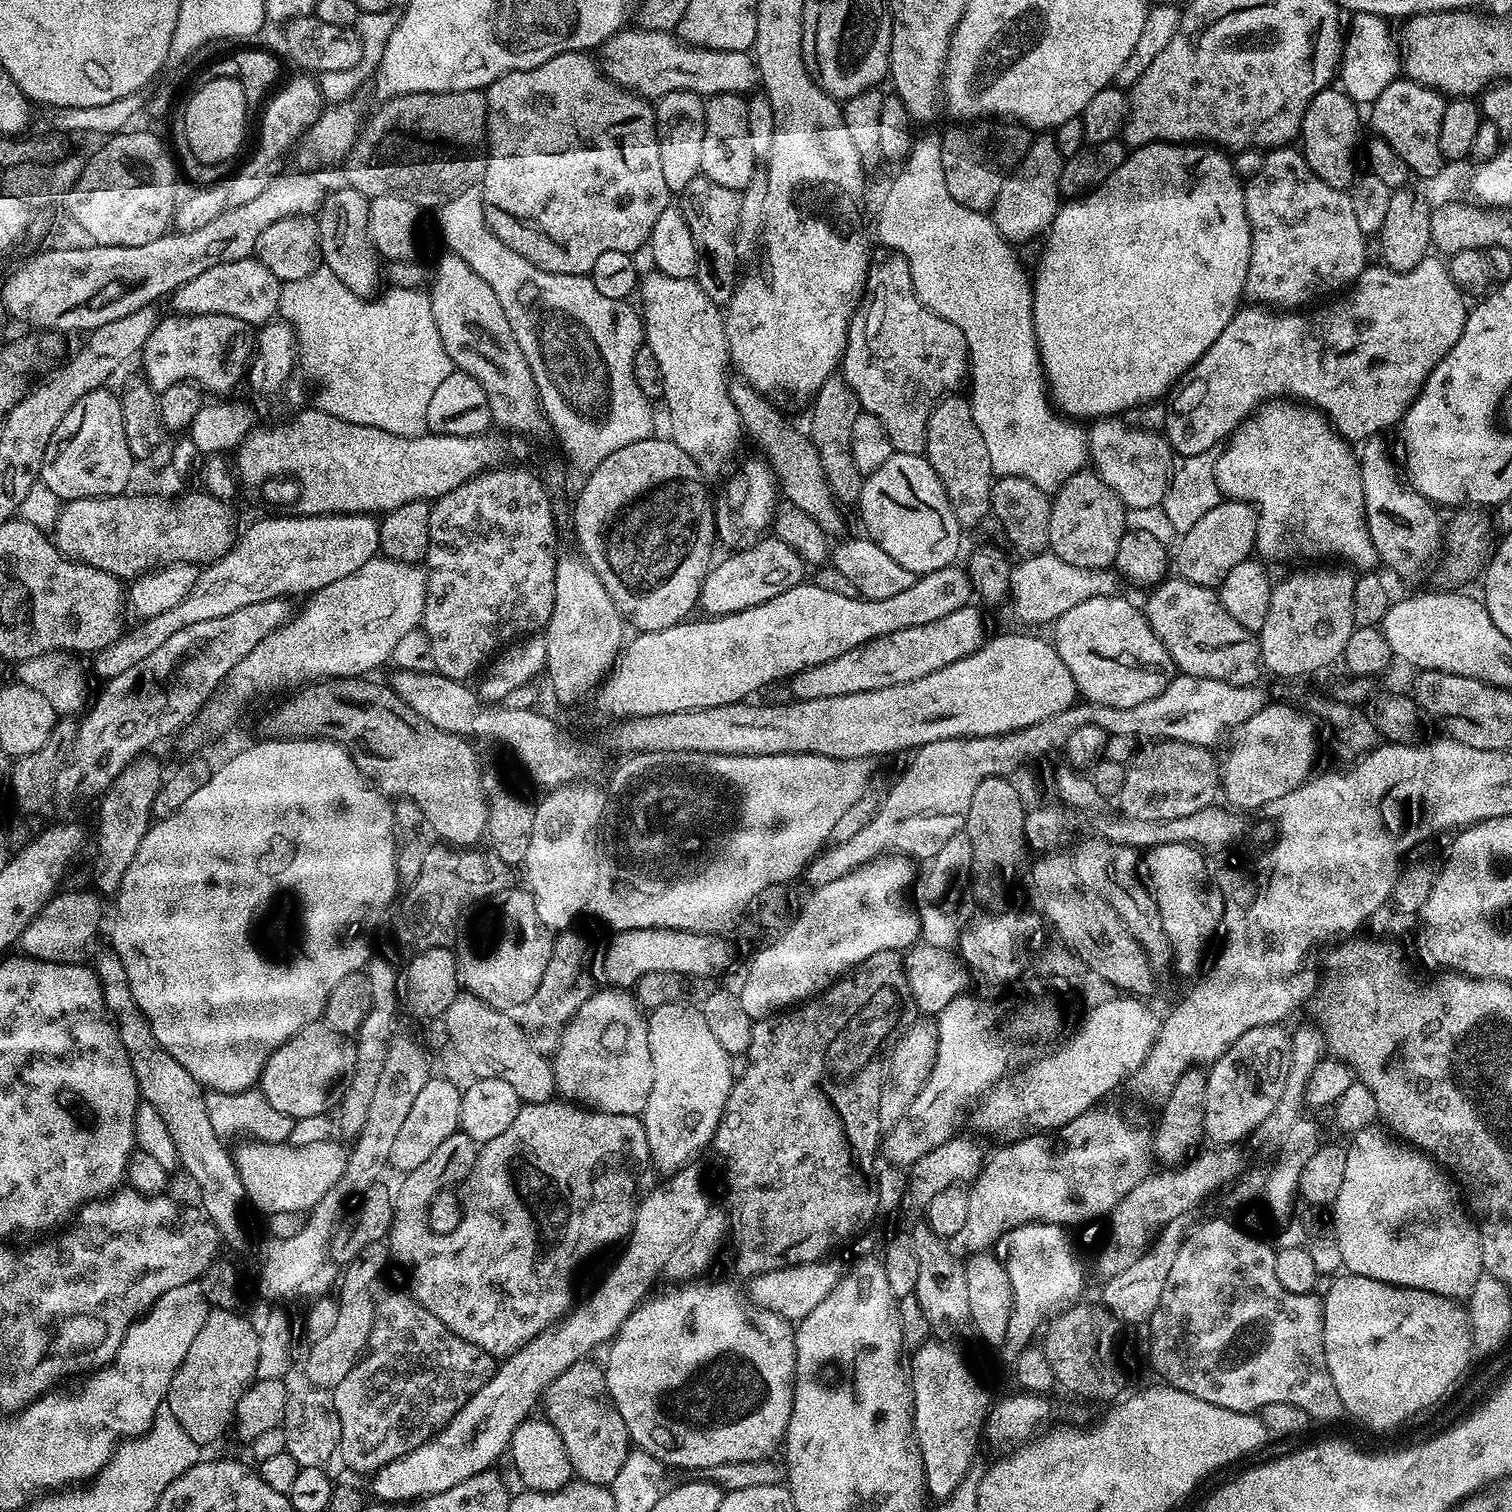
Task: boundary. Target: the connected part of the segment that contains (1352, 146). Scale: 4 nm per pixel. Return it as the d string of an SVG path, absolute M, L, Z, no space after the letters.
M1329 86L1308 103L1304 121L1300 123L1298 140L1310 170L1314 170L1322 182L1335 188L1347 189L1358 175L1356 143L1360 140L1360 112L1361 109L1343 90Z

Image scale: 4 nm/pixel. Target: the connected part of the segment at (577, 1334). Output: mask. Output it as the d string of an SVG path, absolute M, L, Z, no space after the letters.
M677 1170L667 1177L668 1180L665 1184L660 1184L657 1186L653 1192L645 1191L643 1193L642 1199L637 1203L636 1206L636 1216L632 1220L632 1230L628 1233L626 1237L626 1243L623 1245L624 1253L617 1258L612 1264L612 1269L605 1274L600 1280L600 1285L589 1294L588 1300L584 1300L575 1305L571 1310L564 1313L560 1317L558 1323L546 1330L542 1330L535 1338L530 1342L526 1342L524 1348L518 1349L512 1356L501 1359L499 1361L498 1367L495 1374L492 1375L490 1379L486 1382L486 1386L482 1386L482 1390L478 1390L474 1395L472 1395L466 1402L466 1406L462 1406L462 1410L458 1414L454 1414L454 1418L450 1418L450 1422L446 1427L440 1429L431 1440L427 1440L426 1443L416 1447L412 1451L408 1451L406 1454L398 1459L394 1459L392 1462L386 1464L384 1467L380 1468L379 1471L373 1473L371 1477L372 1480L372 1490L375 1494L373 1496L382 1502L387 1503L405 1503L417 1499L423 1499L425 1496L433 1496L434 1494L442 1494L442 1490L450 1490L450 1486L458 1486L458 1482L466 1482L466 1478L474 1478L474 1474L482 1474L483 1472L489 1471L493 1467L492 1464L500 1455L505 1455L508 1452L508 1444L512 1440L512 1435L514 1430L520 1425L521 1421L529 1419L532 1407L537 1407L538 1401L543 1397L545 1389L550 1385L550 1383L558 1378L559 1375L570 1366L574 1366L575 1363L583 1361L585 1358L591 1357L591 1352L595 1350L596 1347L601 1344L601 1346L607 1345L611 1341L612 1337L615 1336L617 1330L622 1326L622 1322L626 1322L626 1318L630 1318L630 1314L634 1311L641 1302L649 1295L648 1283L655 1278L659 1272L663 1273L668 1267L670 1258L674 1254L674 1250L678 1250L683 1246L683 1244L692 1237L694 1230L698 1230L698 1222L702 1222L702 1218L706 1218L710 1211L710 1205L708 1205L708 1200L704 1196L700 1196L700 1176L696 1172L688 1172L689 1170Z

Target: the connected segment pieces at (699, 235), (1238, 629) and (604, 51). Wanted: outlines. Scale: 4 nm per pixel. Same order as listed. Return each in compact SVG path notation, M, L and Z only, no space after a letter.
M703 174L696 176L690 186L679 193L678 207L694 234L694 246L698 250L695 281L700 289L717 306L726 306L736 293L738 275L736 276L736 231L738 230L738 210L742 210L741 193L730 186L718 186Z
M1179 578L1165 579L1153 588L1156 589L1149 594L1148 605L1143 605L1142 611L1183 675L1214 678L1228 685L1251 687L1257 683L1256 675L1262 672L1257 637L1226 614L1217 589Z
M645 26L632 27L625 27L609 38L599 49L598 56L601 56L599 59L605 75L642 97L659 98L671 92L696 92L707 98L714 94L748 94L753 91L752 87L757 87L756 61L748 52L699 48L687 44L672 32L659 32Z

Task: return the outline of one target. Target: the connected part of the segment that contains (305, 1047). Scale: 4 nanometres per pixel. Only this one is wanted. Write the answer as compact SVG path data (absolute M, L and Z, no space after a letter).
M323 1022L308 1024L268 1055L260 1071L258 1088L274 1110L282 1110L293 1120L310 1118L310 1114L322 1116L343 1093L353 1059L354 1044L349 1037L330 1030Z

